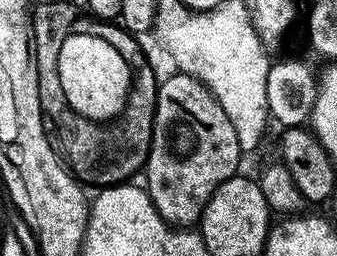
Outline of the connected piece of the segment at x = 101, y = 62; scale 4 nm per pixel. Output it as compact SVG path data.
M69 32L61 40L58 79L70 107L74 107L78 115L101 123L111 122L125 112L134 85L134 74L119 49L106 43L106 39L98 39L98 35L74 32Z

